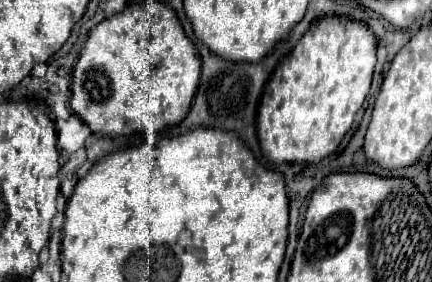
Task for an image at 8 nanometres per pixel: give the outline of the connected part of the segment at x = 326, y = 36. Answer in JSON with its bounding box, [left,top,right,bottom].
[258,17,376,165]

